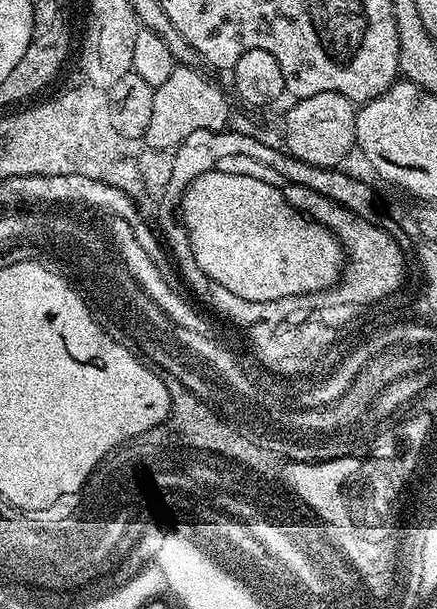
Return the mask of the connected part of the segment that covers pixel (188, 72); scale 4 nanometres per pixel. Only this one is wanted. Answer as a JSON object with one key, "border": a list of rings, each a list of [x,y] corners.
{"border":[[[175,66],[172,77],[164,81],[164,85],[155,87],[152,101],[152,121],[144,136],[147,148],[169,152],[188,137],[188,133],[196,133],[196,129],[209,131],[227,130],[230,119],[230,103],[226,95],[210,79],[202,76],[201,70]]]}

